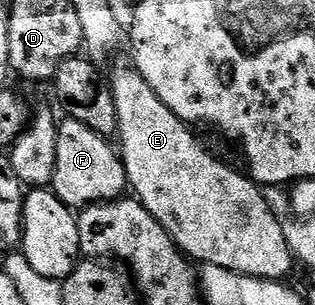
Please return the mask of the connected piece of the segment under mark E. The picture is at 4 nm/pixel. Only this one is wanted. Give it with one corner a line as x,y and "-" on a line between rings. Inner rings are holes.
125,65
125,67
114,68
112,71
112,79
110,78
110,88
113,97
112,107
114,111
116,111
116,123
120,126
118,151
124,160
124,172
128,174
128,182
131,190
134,192
135,198
139,199
140,204
144,206
170,234
172,234
172,240
176,242
176,246
184,252
189,260
195,261
200,265
218,265
222,269
234,272
235,275
253,275
256,279
279,280
281,278
280,259
289,258
290,252
286,238
285,224
283,222
280,224
279,221
276,220
276,215
272,212
272,207
268,204
267,197
264,196
267,194
265,194
257,184
253,183
247,174
241,173
241,175
239,175
234,168
227,167
220,159
215,159
215,157
192,136
193,128
189,126
189,124
181,121
181,119
156,96
150,89
150,85
146,85
146,81
137,73
135,67

